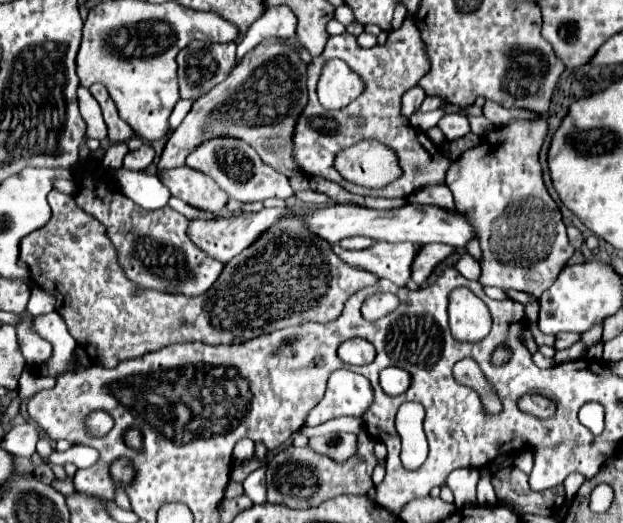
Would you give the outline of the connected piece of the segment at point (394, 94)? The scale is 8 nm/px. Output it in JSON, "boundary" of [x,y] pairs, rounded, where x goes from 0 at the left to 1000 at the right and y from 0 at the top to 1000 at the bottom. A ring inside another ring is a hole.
{"boundary":[[[653,34],[640,57],[628,61],[621,73],[621,84],[615,88],[605,84],[599,92],[579,92],[573,84],[573,69],[557,65],[557,61],[547,69],[528,73],[518,103],[509,107],[496,122],[496,134],[493,134],[496,138],[496,153],[493,153],[496,199],[486,210],[486,218],[480,222],[474,260],[470,260],[470,272],[474,272],[470,302],[493,337],[518,337],[522,344],[535,344],[547,352],[560,367],[570,367],[579,375],[615,375],[615,379],[653,379],[657,371],[663,371],[673,359],[714,352],[711,340],[714,340],[717,317],[724,317],[724,306],[682,256],[666,252],[657,237],[657,226],[644,218],[647,180],[657,168],[669,164],[673,149],[679,149],[679,141],[685,141],[689,134],[689,111],[685,111],[682,90],[676,65],[673,65],[673,54],[666,50],[660,34]],[[535,111],[557,119],[567,134],[573,134],[573,141],[583,145],[589,161],[589,172],[570,195],[538,214],[522,210],[512,199],[509,176],[506,176],[518,126],[525,122],[525,115],[535,115]],[[583,264],[602,264],[637,294],[640,317],[644,317],[644,337],[637,340],[637,348],[628,348],[608,363],[596,363],[596,359],[573,356],[567,348],[557,348],[538,325],[535,317],[538,294],[557,279],[567,279],[570,272],[579,272]]]}

